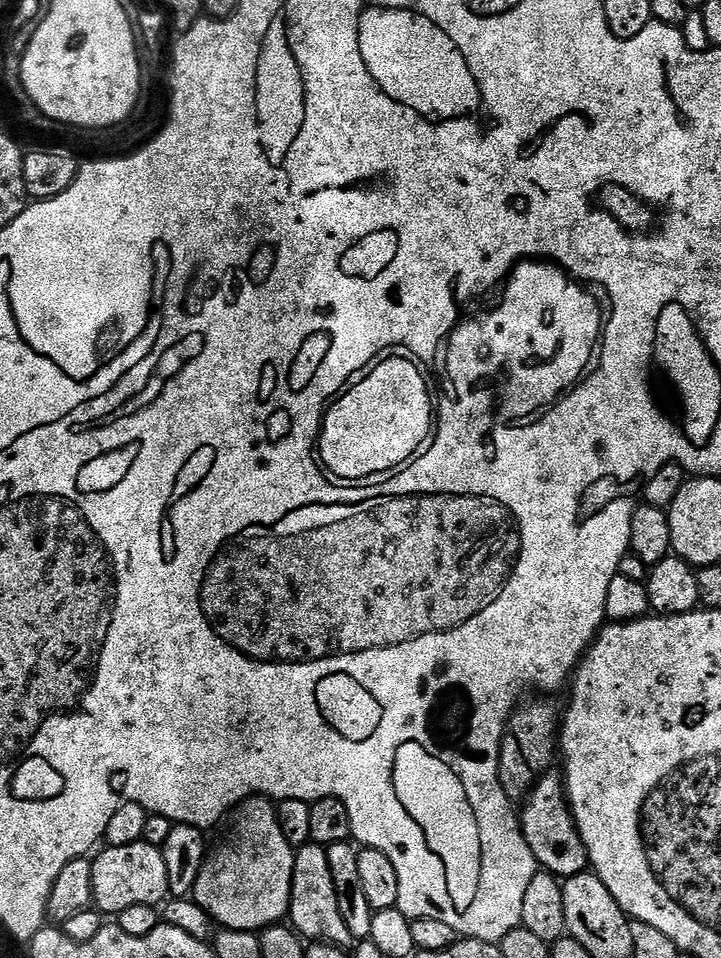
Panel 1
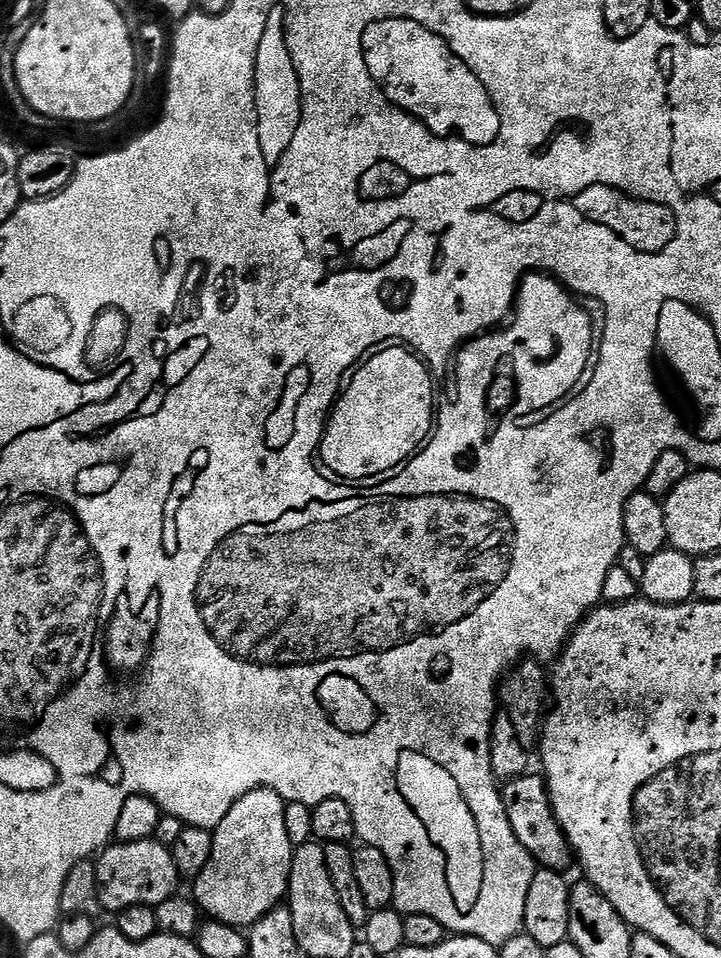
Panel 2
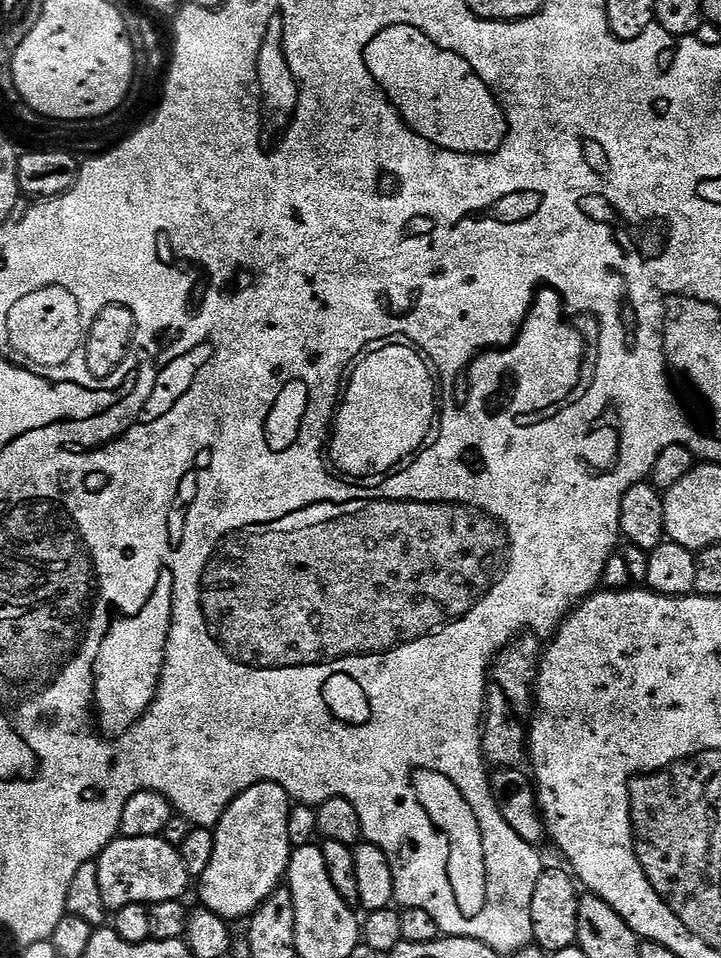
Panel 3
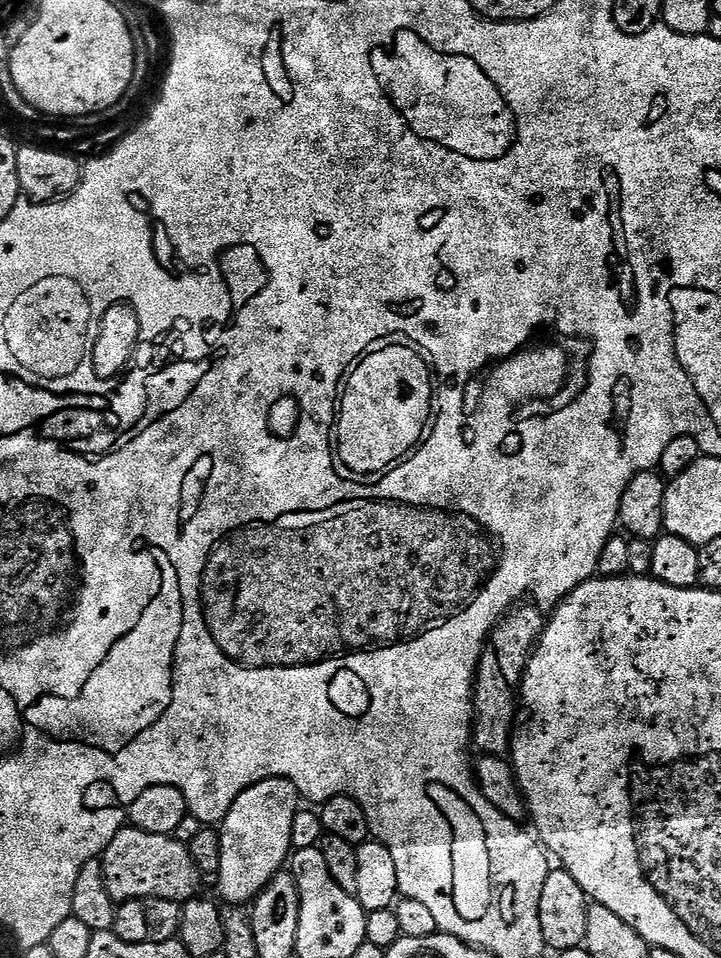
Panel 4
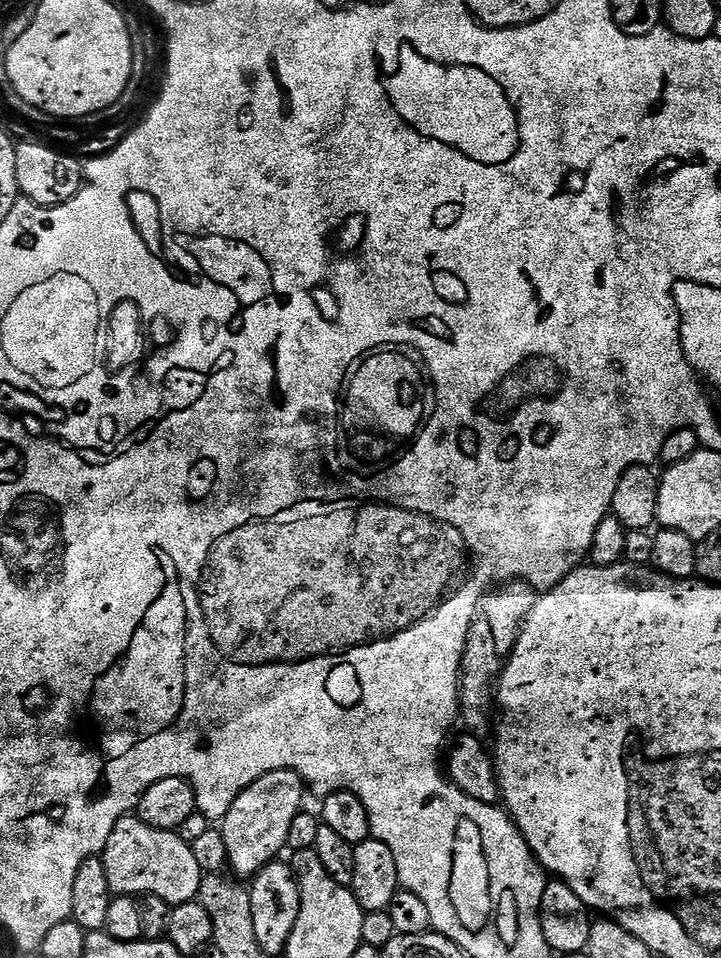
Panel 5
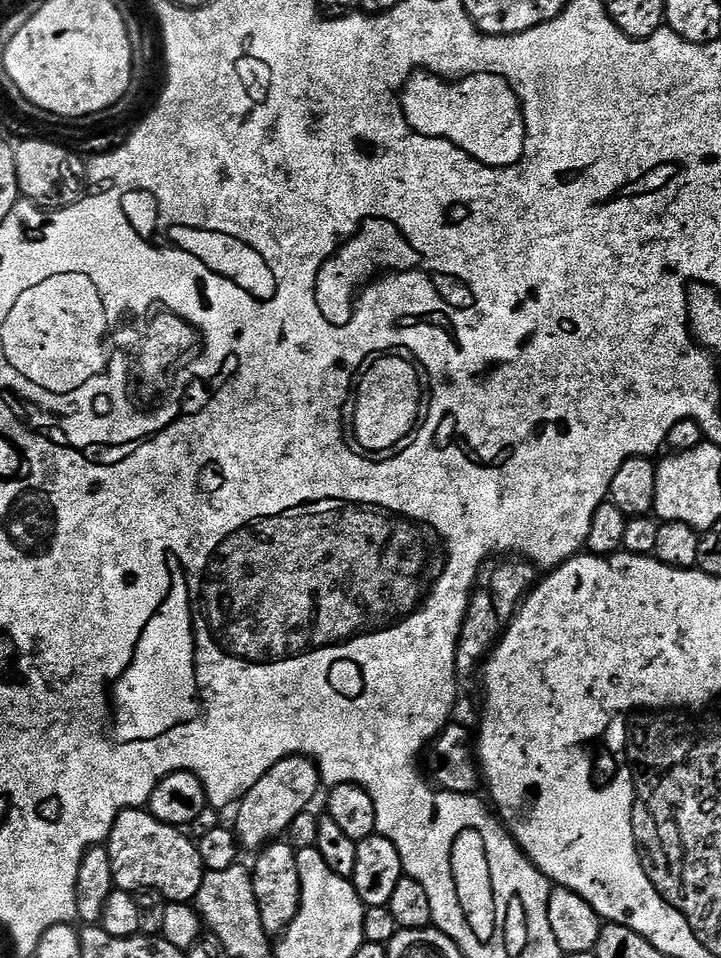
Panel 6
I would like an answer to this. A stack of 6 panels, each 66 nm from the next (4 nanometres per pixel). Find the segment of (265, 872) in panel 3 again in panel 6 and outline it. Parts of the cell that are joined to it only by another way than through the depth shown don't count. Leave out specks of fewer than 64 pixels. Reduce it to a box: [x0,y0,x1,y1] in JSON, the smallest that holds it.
[234,756,322,850]

